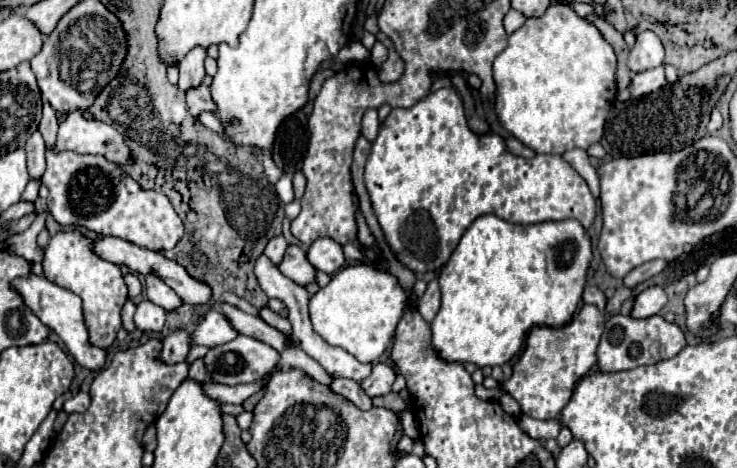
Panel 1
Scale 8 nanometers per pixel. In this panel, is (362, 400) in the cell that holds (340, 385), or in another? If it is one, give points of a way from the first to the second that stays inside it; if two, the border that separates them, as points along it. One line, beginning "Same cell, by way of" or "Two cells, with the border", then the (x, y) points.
Same cell, by way of (354, 387)

